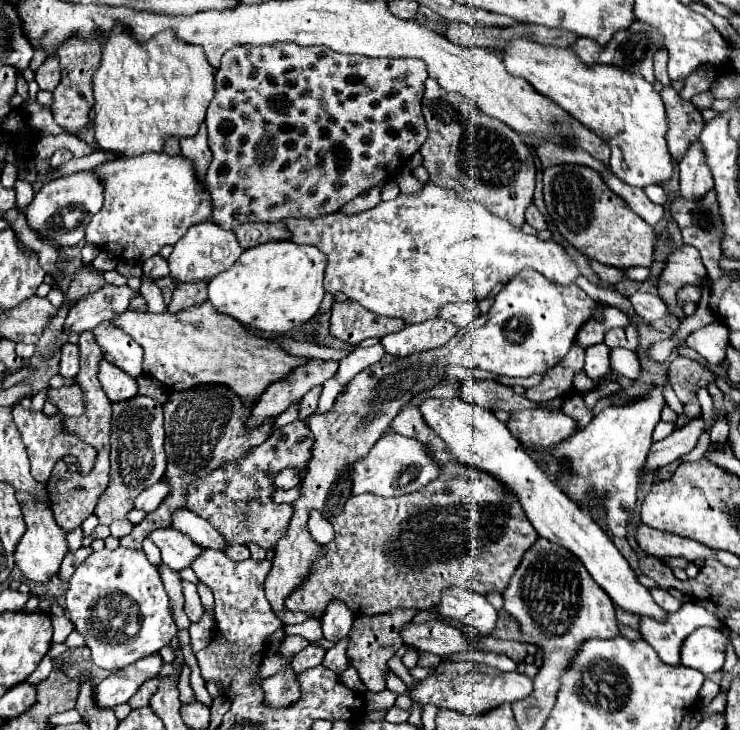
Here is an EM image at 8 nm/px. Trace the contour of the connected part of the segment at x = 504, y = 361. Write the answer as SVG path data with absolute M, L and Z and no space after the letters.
M524 268L496 296L488 322L470 330L450 352L450 362L468 370L486 370L510 378L544 374L568 354L580 326L590 320L594 308L596 300L578 286L558 286L542 278L534 268Z

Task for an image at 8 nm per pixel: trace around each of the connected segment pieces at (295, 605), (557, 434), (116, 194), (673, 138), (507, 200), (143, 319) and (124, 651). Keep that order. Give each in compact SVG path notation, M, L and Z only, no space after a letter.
M448 464L448 466L444 466L440 476L434 482L430 482L428 486L424 486L422 490L418 490L414 494L404 494L404 496L394 496L394 498L374 498L372 494L350 496L348 502L344 504L342 512L338 516L330 518L330 524L334 526L334 540L324 546L324 552L320 556L316 556L316 560L314 560L314 564L310 568L310 574L302 580L302 584L286 600L286 608L288 610L312 614L312 618L316 618L316 620L320 620L326 614L328 604L332 600L344 602L356 616L362 616L362 614L374 616L374 614L380 614L380 612L390 612L390 610L394 610L398 606L414 608L414 610L434 608L440 602L442 588L452 588L452 586L474 590L478 594L486 594L490 590L500 590L502 592L506 588L506 582L510 580L510 574L514 574L514 570L518 568L518 562L522 560L522 554L538 540L538 534L530 526L530 522L526 522L526 516L522 514L522 508L518 506L518 500L514 496L506 494L504 486L498 480L494 480L488 474L482 474L478 470L472 470L468 466L462 466L462 464Z
M524 410L514 412L508 422L508 430L526 444L538 446L554 446L564 438L576 434L578 422L564 412L548 412L548 410Z
M162 152L142 154L142 158L116 158L96 166L94 174L100 178L104 186L104 206L88 224L86 242L96 244L100 250L106 250L120 260L144 262L150 256L158 254L162 246L176 244L190 226L210 218L210 192L206 190L206 198L198 194L198 182L194 182L190 162L186 162L186 158L182 156L174 158Z
M668 86L662 90L662 102L666 108L668 116L668 132L666 132L666 142L670 156L680 162L688 148L696 142L698 134L702 132L704 118L698 108L692 106L692 102L680 100L680 96Z
M432 78L426 80L422 114L430 134L420 154L424 156L422 166L428 170L430 182L444 190L458 192L464 200L482 204L490 214L520 228L524 224L524 212L532 204L536 182L534 154L524 136L480 112L466 96L442 90Z
M208 302L182 310L182 314L138 314L126 310L114 318L126 334L130 334L144 350L142 370L146 376L156 378L170 390L188 390L200 384L228 386L246 408L252 408L266 388L274 382L286 380L308 358L292 356L274 338L260 338L246 330L238 320L218 314Z
M116 548L92 552L74 572L66 590L66 612L86 638L96 666L116 672L140 658L156 654L176 636L174 618L168 610L168 596L158 570L142 550Z

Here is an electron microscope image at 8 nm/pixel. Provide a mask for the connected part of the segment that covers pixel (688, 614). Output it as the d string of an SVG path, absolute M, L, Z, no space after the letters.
M686 602L678 612L666 614L664 620L640 616L638 632L656 650L662 662L680 664L682 640L700 626L722 628L722 622L696 602Z

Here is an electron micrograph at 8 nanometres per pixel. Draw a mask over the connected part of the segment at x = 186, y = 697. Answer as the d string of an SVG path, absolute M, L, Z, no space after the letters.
M188 666L182 668L178 688L180 688L180 702L182 702L182 704L190 704L190 700L194 698L194 690L192 690L192 686L190 686L190 668L188 668Z

